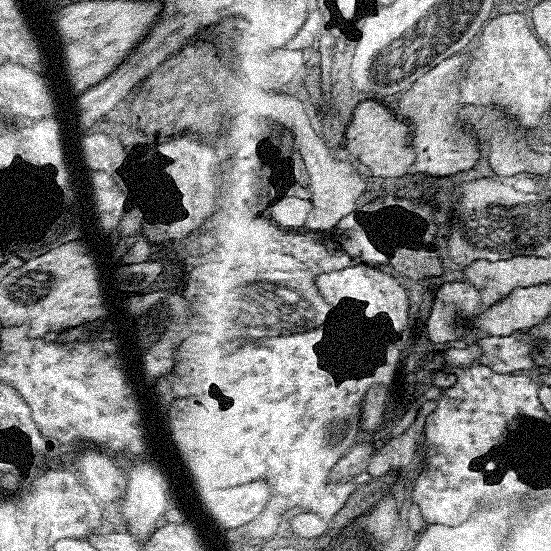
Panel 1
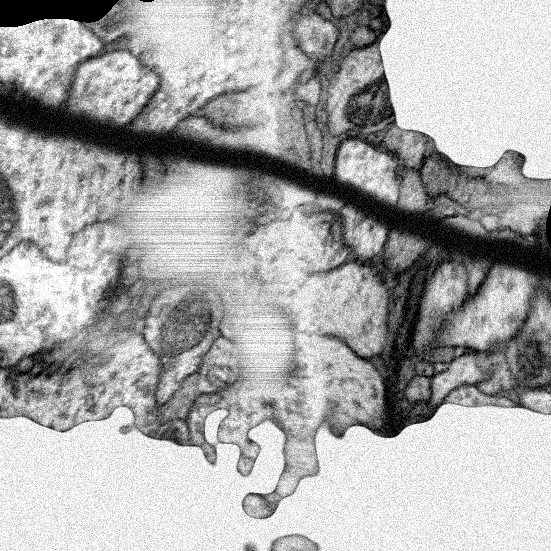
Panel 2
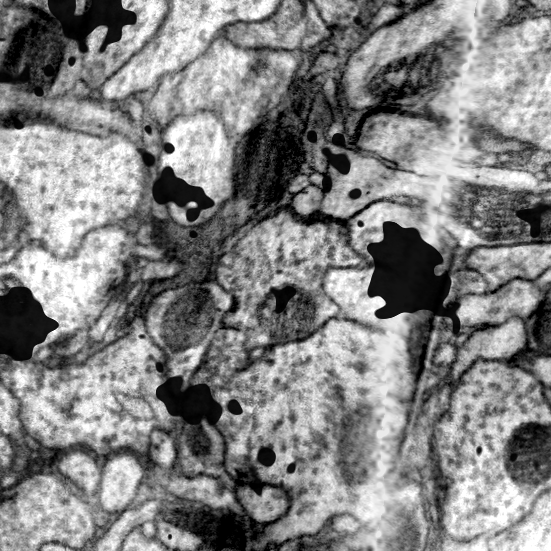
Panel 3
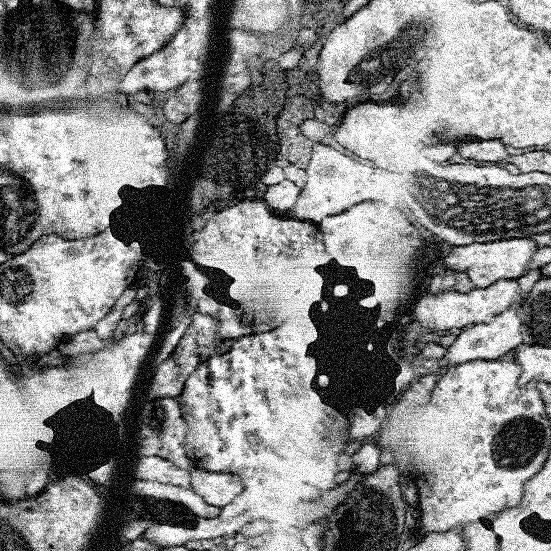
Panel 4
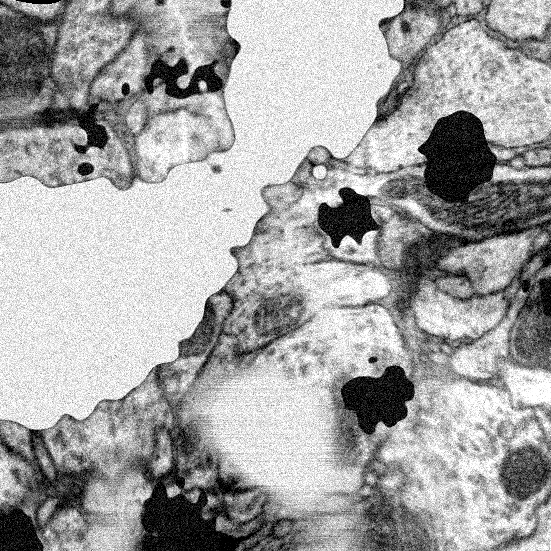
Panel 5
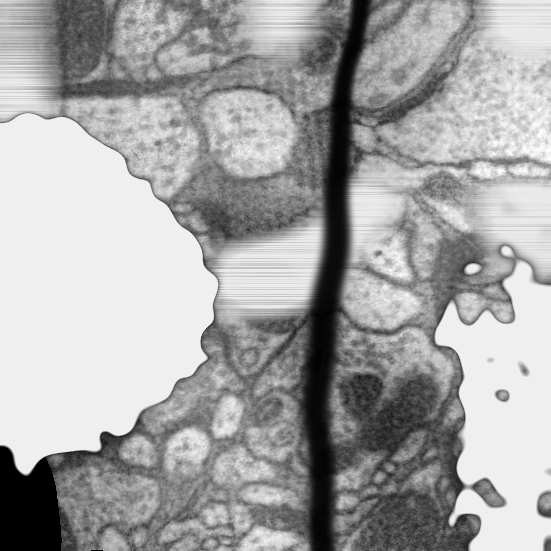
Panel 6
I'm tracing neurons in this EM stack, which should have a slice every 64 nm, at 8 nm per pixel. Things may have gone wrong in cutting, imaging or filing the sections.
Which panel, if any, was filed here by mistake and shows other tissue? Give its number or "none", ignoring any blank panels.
none

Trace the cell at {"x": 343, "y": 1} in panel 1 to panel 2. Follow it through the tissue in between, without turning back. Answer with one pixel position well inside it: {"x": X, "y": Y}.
{"x": 319, "y": 38}

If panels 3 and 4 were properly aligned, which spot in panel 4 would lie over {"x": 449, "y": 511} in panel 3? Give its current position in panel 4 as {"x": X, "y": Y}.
{"x": 427, "y": 498}

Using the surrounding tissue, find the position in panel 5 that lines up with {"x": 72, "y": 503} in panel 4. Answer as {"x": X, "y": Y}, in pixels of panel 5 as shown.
{"x": 69, "y": 539}

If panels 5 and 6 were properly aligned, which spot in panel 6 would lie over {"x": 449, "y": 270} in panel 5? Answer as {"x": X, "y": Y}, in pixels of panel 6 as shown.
{"x": 486, "y": 279}

